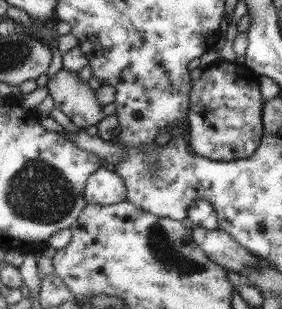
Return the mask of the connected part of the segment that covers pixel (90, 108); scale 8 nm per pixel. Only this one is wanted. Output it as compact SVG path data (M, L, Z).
M60 69L48 79L46 87L54 107L79 128L97 125L105 117L95 91L79 80L76 72Z

